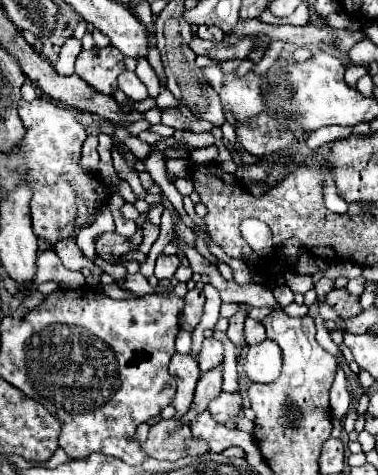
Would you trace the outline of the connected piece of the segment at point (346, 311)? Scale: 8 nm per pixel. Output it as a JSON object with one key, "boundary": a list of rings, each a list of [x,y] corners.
{"boundary":[[[340,288],[340,290],[332,290],[328,296],[326,296],[326,302],[328,302],[328,306],[332,306],[336,312],[338,312],[338,316],[340,318],[352,318],[352,316],[356,316],[356,314],[360,314],[362,312],[362,306],[360,306],[360,300],[358,300],[358,296],[350,296],[348,292],[346,292],[346,288]]]}

